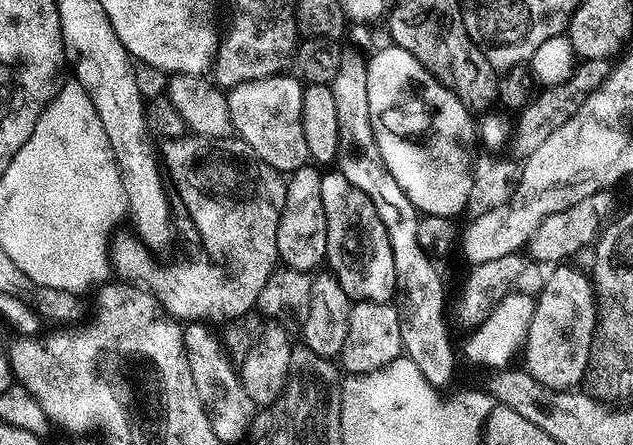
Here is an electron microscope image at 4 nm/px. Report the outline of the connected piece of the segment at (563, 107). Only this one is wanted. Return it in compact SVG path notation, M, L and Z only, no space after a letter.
M581 60L576 69L576 74L566 83L558 85L550 85L539 90L535 101L531 101L525 109L519 110L520 117L510 129L510 146L512 145L513 158L527 159L530 155L534 155L534 151L538 151L538 147L542 147L542 143L546 143L549 135L554 135L554 131L558 131L558 127L562 127L562 123L566 123L566 119L574 119L578 107L582 107L582 103L586 103L586 99L596 90L601 83L608 78L612 72L613 62L607 61L585 61Z

